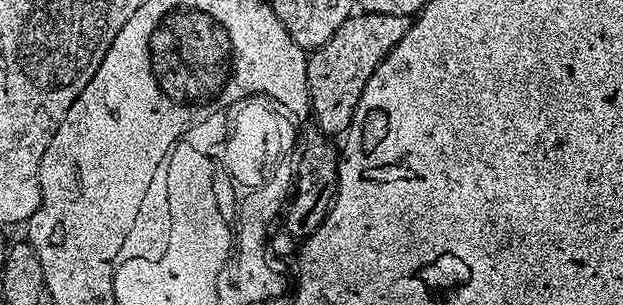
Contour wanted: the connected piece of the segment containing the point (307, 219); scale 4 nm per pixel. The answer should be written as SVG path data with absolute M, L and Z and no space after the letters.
M309 122L303 125L302 131L300 127L300 134L296 139L298 172L294 175L294 187L292 183L292 190L284 207L284 229L298 241L306 240L316 229L320 229L324 217L334 205L334 194L338 192L339 148L331 136L321 131L317 122Z

